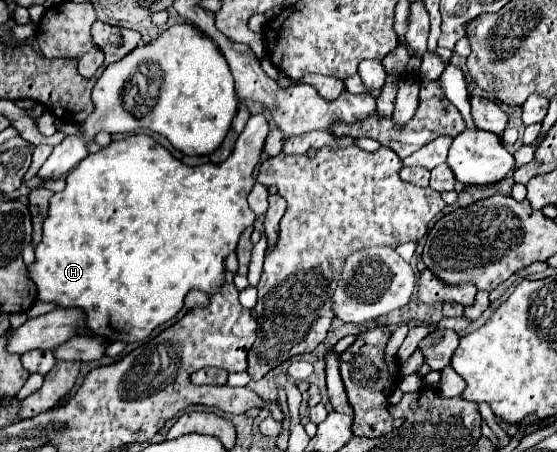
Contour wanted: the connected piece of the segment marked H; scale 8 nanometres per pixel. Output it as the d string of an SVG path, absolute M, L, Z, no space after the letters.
M263 114L251 116L245 124L245 130L239 134L231 156L221 164L207 162L203 166L187 166L181 160L173 158L173 154L165 146L157 144L147 134L131 134L125 140L111 142L109 148L99 150L97 154L89 154L81 164L77 164L67 174L65 190L55 192L49 200L49 216L43 224L43 240L35 248L35 264L29 266L29 274L33 276L33 282L37 286L37 298L43 300L43 302L57 302L63 308L83 308L87 312L87 326L95 334L103 336L107 342L113 342L113 340L137 342L137 340L147 338L157 326L175 318L177 312L183 308L183 298L187 296L189 290L201 288L207 296L219 292L221 286L225 284L225 258L237 248L237 242L239 242L241 234L245 232L245 228L253 226L253 222L255 222L255 214L247 206L247 194L251 192L251 188L255 184L253 170L259 164L261 150L263 150L267 134L269 134L269 124L267 124L265 116Z

